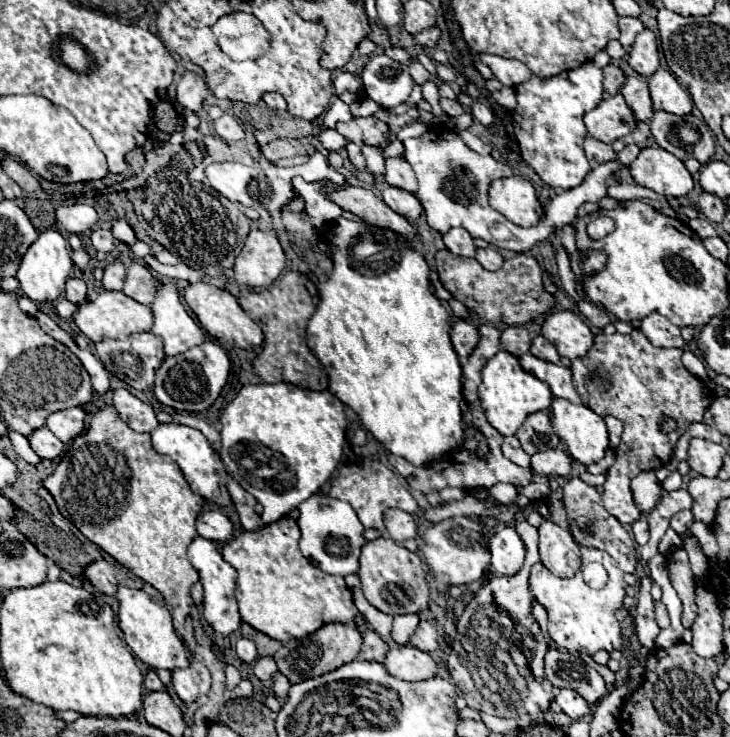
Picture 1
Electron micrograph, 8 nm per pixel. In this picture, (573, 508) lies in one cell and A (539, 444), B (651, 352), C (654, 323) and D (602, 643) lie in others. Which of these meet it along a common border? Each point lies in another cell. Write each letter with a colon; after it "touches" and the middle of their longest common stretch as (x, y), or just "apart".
A: apart
B: touches (608, 511)
C: apart
D: touches (608, 553)

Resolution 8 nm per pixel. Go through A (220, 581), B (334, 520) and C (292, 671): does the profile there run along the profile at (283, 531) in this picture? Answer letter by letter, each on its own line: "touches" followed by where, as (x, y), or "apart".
A: touches (235, 583)
B: touches (309, 559)
C: touches (318, 629)

